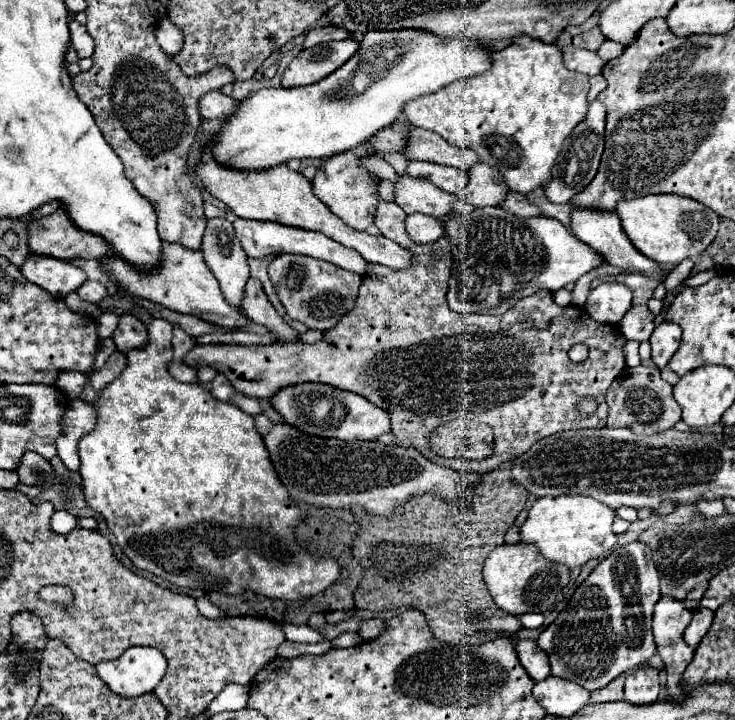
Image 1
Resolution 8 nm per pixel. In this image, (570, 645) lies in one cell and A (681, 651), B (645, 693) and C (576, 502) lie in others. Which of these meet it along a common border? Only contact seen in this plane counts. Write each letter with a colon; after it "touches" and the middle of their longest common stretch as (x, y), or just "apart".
A: touches (651, 624)
B: touches (636, 668)
C: touches (609, 553)

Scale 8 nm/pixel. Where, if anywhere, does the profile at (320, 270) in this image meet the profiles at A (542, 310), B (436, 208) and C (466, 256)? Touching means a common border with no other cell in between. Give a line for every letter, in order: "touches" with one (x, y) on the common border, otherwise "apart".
A: touches (352, 310)
B: apart
C: apart

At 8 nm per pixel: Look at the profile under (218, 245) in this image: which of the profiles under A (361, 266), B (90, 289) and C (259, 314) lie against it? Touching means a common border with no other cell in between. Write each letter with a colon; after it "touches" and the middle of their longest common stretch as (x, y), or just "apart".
A: touches (239, 241)
B: apart
C: touches (245, 294)

